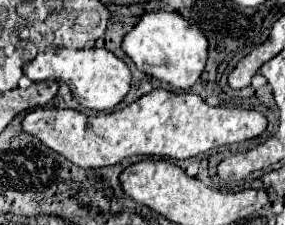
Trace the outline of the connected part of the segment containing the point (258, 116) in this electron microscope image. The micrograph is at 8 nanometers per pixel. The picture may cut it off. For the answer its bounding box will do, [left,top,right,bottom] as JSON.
[22,89,268,169]

